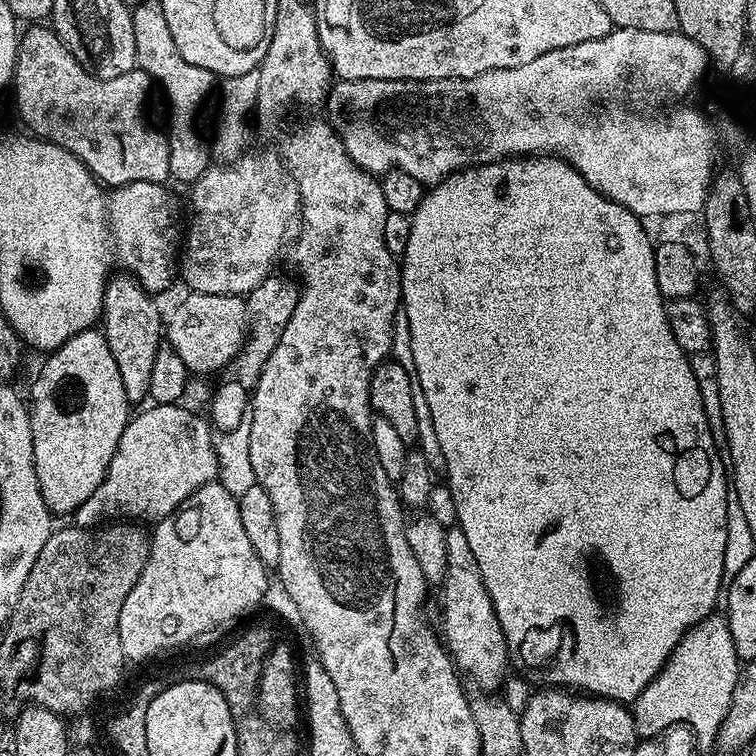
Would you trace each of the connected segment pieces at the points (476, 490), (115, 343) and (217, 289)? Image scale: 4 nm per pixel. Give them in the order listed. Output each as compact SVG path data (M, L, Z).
M551 154L509 158L491 166L473 166L464 168L461 172L454 172L425 191L411 219L412 229L399 265L402 311L406 314L406 322L410 326L410 350L414 350L416 367L414 380L418 390L426 394L426 402L430 406L430 418L434 421L434 434L438 437L438 446L442 446L443 471L448 472L446 483L448 489L454 494L456 524L466 534L466 542L470 542L470 551L474 553L474 559L478 562L482 582L492 599L496 617L502 626L502 634L508 643L511 663L515 667L517 664L516 668L525 673L532 672L531 679L541 680L544 683L541 685L544 686L555 686L560 690L579 690L581 693L605 700L634 702L638 694L642 694L642 690L646 690L648 683L664 669L664 664L685 632L691 630L698 621L713 615L715 608L712 607L715 606L719 596L721 599L722 585L726 580L724 559L726 558L727 492L730 489L730 476L726 471L721 449L712 437L710 422L702 406L702 394L698 390L698 378L694 378L689 353L684 352L682 346L678 346L678 342L674 342L674 334L666 318L666 299L659 292L655 274L654 240L648 237L648 232L644 229L645 221L641 217L626 210L626 206L609 200L597 188L592 188L590 182L586 182L586 178L582 178L580 171L572 167L567 159Z
M116 274L104 287L104 310L102 313L102 331L110 346L110 354L114 354L114 362L118 362L118 375L122 378L122 390L126 392L129 405L147 397L150 386L150 370L154 368L154 358L162 346L162 316L160 308L155 304L153 293L145 290L135 278L127 274Z
M255 150L240 157L231 166L210 166L191 185L192 221L188 224L188 245L183 245L178 260L178 276L184 279L185 289L202 294L247 297L268 276L273 275L284 243L289 243L298 224L300 193L296 185L286 182L286 176L279 167L275 168L264 156Z

